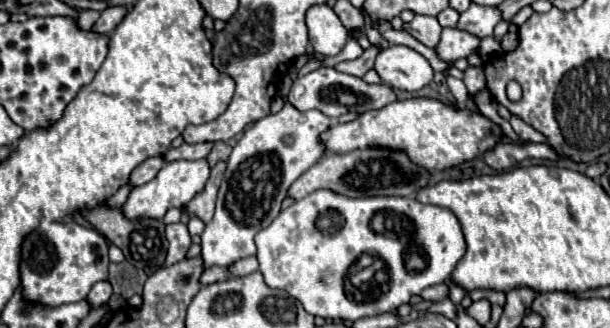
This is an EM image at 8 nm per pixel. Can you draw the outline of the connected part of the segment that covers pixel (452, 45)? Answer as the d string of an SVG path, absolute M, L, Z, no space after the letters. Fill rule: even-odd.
M445 28L441 32L441 42L435 46L435 52L443 62L455 62L459 58L467 58L477 50L477 46L479 38L457 28Z

